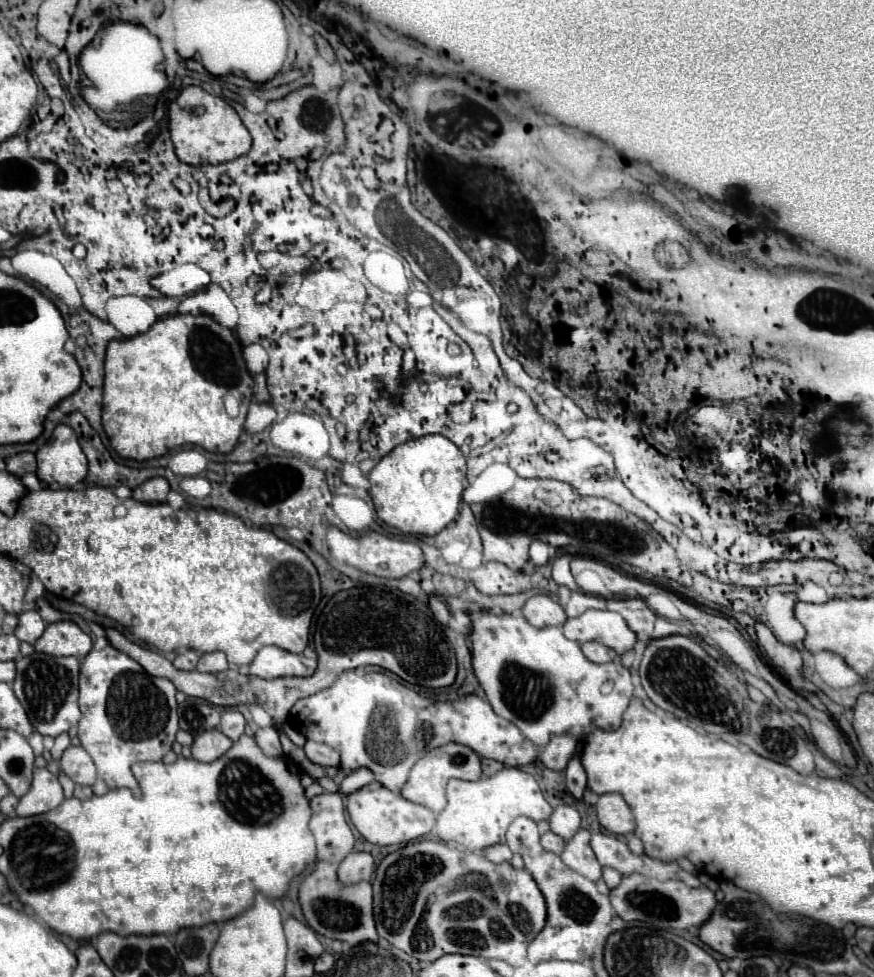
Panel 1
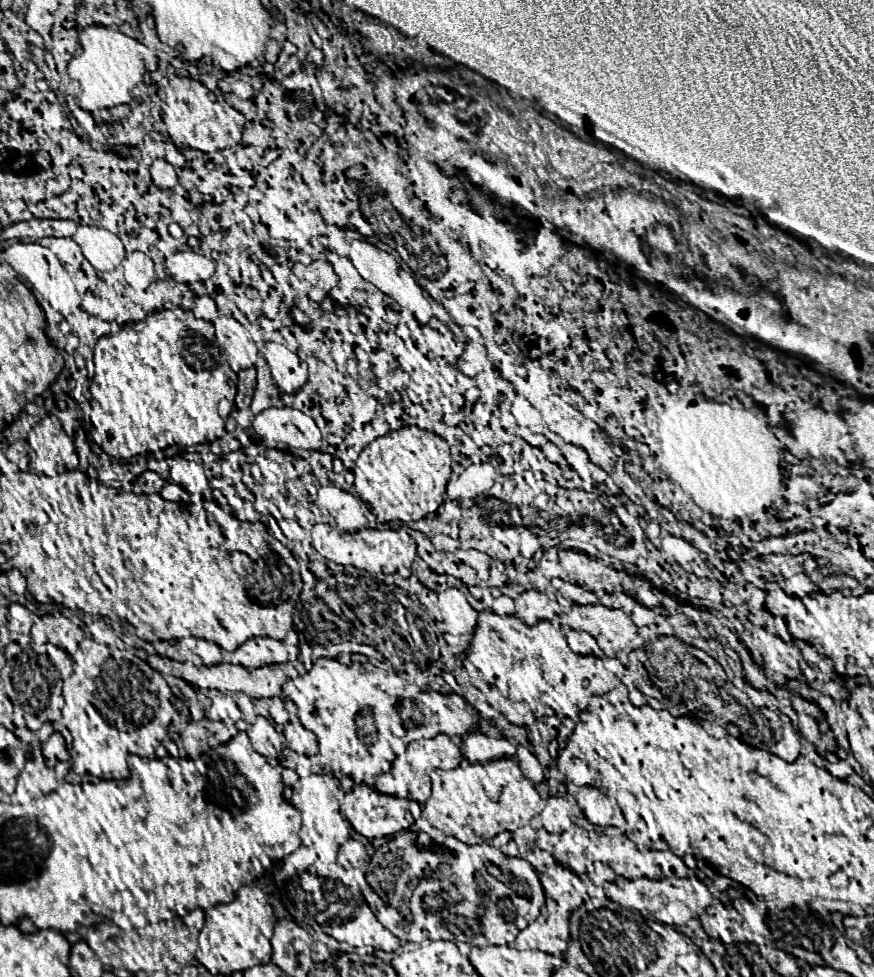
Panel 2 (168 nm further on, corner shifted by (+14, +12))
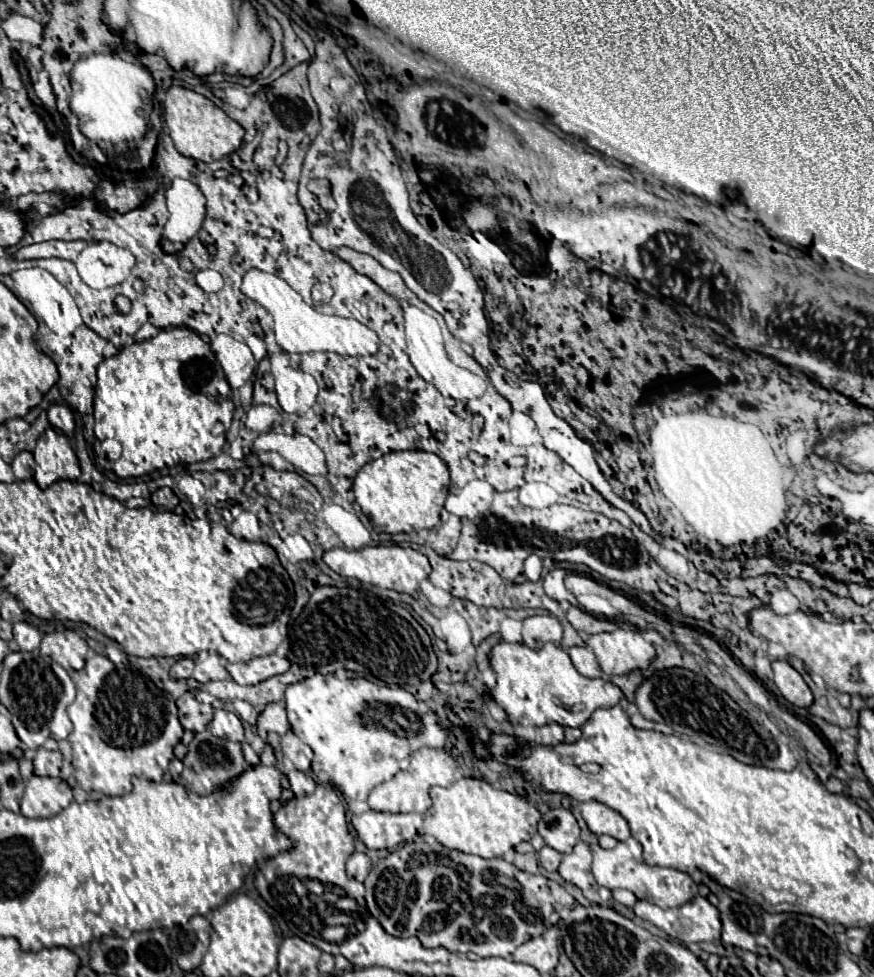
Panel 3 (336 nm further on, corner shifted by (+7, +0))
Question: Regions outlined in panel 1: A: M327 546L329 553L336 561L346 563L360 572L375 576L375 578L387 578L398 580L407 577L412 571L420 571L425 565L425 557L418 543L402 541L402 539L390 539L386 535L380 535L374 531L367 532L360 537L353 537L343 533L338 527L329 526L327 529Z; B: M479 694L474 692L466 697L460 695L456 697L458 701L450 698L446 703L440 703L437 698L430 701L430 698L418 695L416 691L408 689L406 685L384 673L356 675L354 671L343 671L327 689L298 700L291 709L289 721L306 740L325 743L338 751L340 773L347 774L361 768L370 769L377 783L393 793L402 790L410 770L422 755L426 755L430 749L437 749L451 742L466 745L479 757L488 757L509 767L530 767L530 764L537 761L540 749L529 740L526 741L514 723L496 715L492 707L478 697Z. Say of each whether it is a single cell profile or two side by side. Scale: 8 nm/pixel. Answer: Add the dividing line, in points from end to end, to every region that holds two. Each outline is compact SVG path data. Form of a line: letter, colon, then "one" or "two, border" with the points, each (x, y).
A: one
B: one

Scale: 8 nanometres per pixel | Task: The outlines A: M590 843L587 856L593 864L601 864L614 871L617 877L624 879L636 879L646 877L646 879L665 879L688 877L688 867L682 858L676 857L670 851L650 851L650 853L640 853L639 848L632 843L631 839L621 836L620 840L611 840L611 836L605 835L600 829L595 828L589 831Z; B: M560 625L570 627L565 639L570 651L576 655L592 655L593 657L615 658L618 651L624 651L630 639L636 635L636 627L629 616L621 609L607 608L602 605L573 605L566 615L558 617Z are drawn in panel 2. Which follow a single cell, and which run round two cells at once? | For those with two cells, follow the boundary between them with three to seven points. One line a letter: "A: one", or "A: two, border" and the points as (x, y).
A: one
B: two, border (570, 630), (581, 630), (589, 634), (595, 640), (603, 655)

